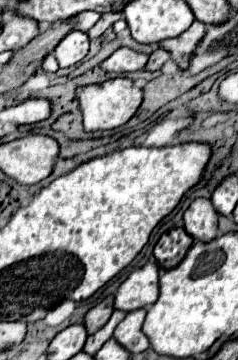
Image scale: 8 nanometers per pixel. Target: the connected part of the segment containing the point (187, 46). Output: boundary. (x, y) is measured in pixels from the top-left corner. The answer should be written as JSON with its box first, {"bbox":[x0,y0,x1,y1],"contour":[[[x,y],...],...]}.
{"bbox":[159,20,205,70],"contour":[[[195,20],[183,34],[179,34],[177,38],[163,40],[163,42],[159,42],[159,46],[171,54],[171,60],[181,70],[187,70],[189,68],[189,58],[195,54],[203,36],[205,36],[205,24]]]}

